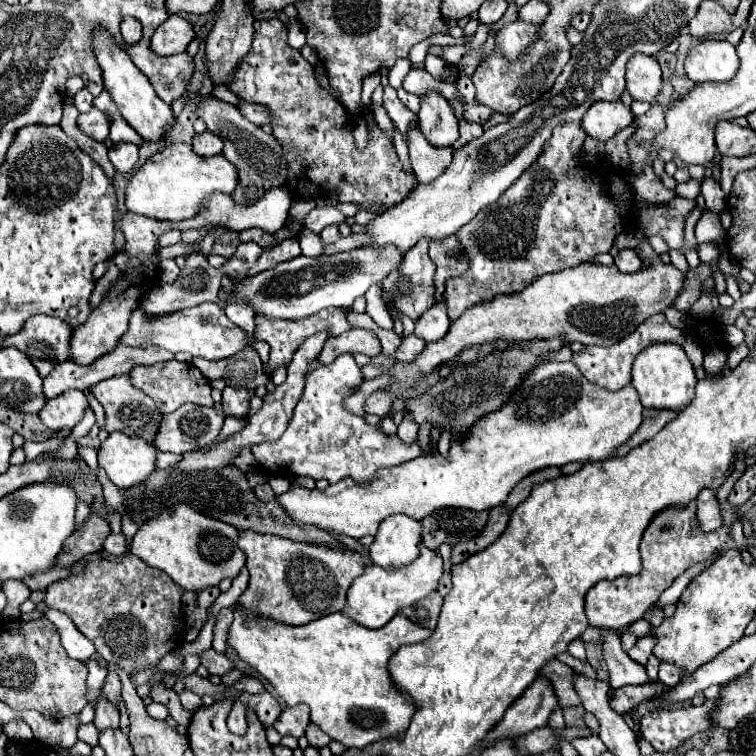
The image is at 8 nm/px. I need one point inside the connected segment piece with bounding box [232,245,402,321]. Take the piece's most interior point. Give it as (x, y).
(295, 289)

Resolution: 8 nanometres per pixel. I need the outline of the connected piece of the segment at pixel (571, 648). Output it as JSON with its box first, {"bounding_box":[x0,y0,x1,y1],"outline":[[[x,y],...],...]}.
{"bounding_box":[567,637,586,662],"outline":[[[580,637],[574,639],[567,648],[567,651],[569,654],[571,654],[573,657],[586,662],[586,651],[584,647],[584,642]]]}

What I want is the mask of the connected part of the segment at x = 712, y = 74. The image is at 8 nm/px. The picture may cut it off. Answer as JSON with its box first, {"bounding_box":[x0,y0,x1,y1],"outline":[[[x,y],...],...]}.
{"bounding_box":[684,39,740,83],"outline":[[[708,39],[688,53],[684,67],[694,83],[728,81],[738,73],[740,57],[732,43]]]}

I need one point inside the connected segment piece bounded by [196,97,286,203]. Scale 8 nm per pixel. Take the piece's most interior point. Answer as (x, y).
(260, 161)

